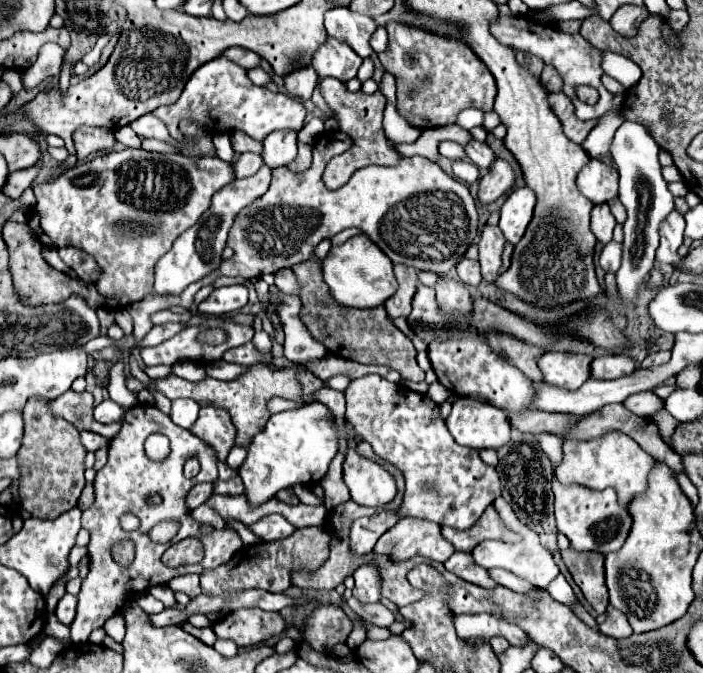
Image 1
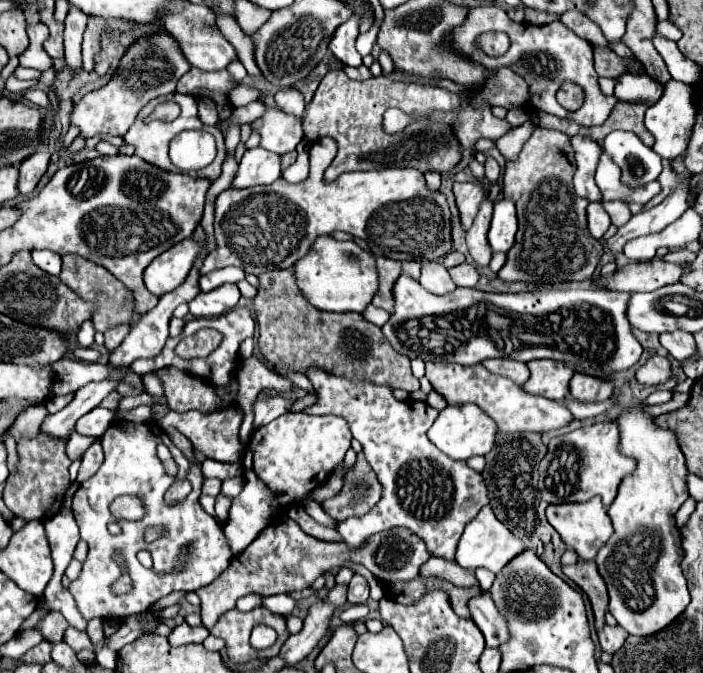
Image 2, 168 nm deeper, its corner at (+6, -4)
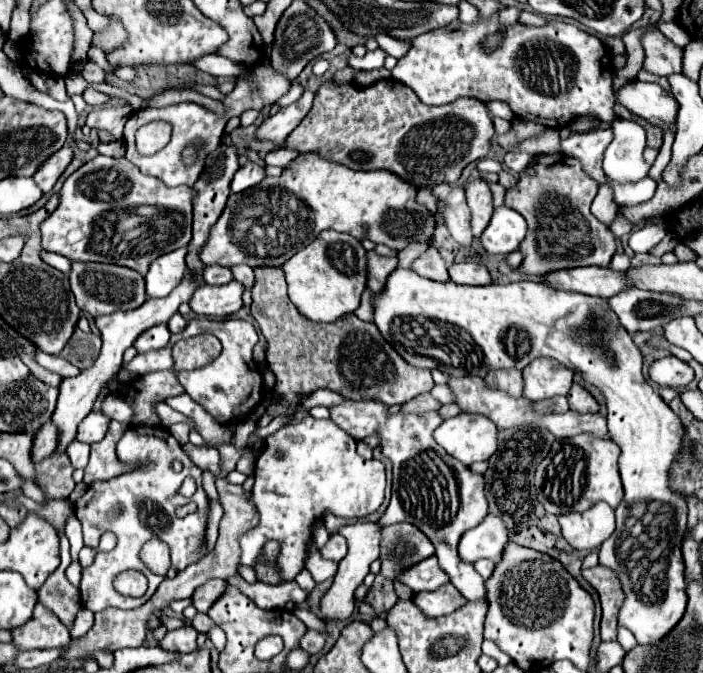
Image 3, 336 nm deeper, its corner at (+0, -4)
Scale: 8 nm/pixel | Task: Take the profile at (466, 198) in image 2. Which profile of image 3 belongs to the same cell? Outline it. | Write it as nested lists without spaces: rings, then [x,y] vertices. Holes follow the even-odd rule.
[[[439,184],[433,188],[433,196],[437,198],[437,212],[441,214],[453,240],[471,248],[471,212],[465,200],[465,190],[455,184]]]

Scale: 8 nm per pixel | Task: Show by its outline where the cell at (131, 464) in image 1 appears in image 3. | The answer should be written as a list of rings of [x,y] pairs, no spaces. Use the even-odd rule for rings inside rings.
[[[137,426],[129,428],[123,438],[117,444],[117,452],[121,460],[149,460],[145,468],[139,468],[137,472],[115,476],[111,480],[93,482],[87,492],[75,502],[75,516],[79,518],[83,526],[83,540],[85,546],[97,548],[99,538],[103,532],[113,532],[117,536],[117,546],[111,552],[97,552],[95,562],[87,568],[83,568],[81,578],[81,602],[91,612],[101,612],[109,606],[113,608],[139,608],[145,604],[157,590],[157,586],[163,582],[163,578],[173,578],[179,570],[183,570],[187,564],[197,562],[199,550],[203,546],[205,536],[205,524],[209,514],[209,502],[207,494],[201,488],[201,470],[191,462],[191,458],[181,450],[181,444],[171,436],[171,432],[163,426]],[[173,460],[179,460],[183,464],[181,472],[173,472]],[[191,476],[197,484],[197,490],[191,498],[185,498],[179,494],[179,488],[183,480]],[[187,502],[197,502],[197,512],[189,514],[185,518],[177,518],[175,510]],[[159,538],[171,548],[171,566],[167,570],[167,576],[157,576],[145,568],[145,564],[139,560],[141,546],[151,540]],[[137,568],[143,572],[149,580],[149,590],[141,598],[123,596],[113,588],[113,580],[121,570]]]

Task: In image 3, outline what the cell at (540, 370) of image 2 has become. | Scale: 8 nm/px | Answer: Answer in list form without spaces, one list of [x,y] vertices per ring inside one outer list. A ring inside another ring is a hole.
[[[541,358],[523,370],[523,384],[523,398],[535,402],[565,396],[573,384],[573,374],[565,366],[555,366],[549,358]]]

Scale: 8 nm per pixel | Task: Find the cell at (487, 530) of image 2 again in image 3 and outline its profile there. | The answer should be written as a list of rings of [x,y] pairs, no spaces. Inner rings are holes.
[[[487,516],[475,528],[467,530],[459,540],[459,558],[463,562],[477,562],[479,558],[489,558],[499,562],[503,546],[507,544],[507,526],[497,516]]]

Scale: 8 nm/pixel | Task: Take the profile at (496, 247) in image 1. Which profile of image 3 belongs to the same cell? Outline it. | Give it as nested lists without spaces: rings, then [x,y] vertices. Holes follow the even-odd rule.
[[[481,178],[471,180],[465,186],[465,196],[473,214],[471,230],[473,230],[473,236],[479,238],[479,234],[487,228],[487,222],[491,220],[491,214],[493,214],[493,200],[491,200],[489,184]]]

